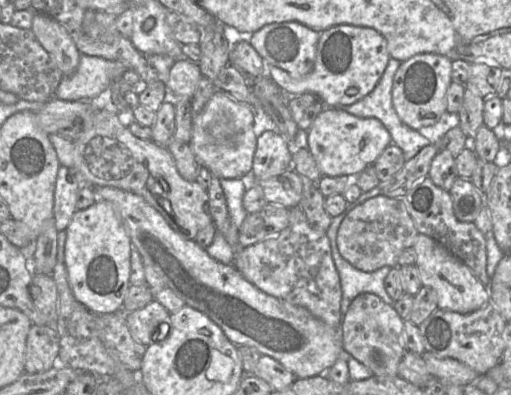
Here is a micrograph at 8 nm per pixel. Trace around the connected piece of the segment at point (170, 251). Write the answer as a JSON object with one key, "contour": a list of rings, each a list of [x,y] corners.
{"contour":[[[92,187],[97,200],[112,203],[131,240],[140,253],[145,266],[152,266],[169,287],[186,305],[204,313],[224,332],[236,346],[248,346],[261,355],[270,356],[282,364],[297,379],[326,375],[335,362],[350,357],[342,348],[341,330],[313,316],[306,308],[268,295],[246,280],[233,266],[222,264],[209,256],[195,240],[189,240],[174,231],[164,217],[137,194],[114,187]]]}

